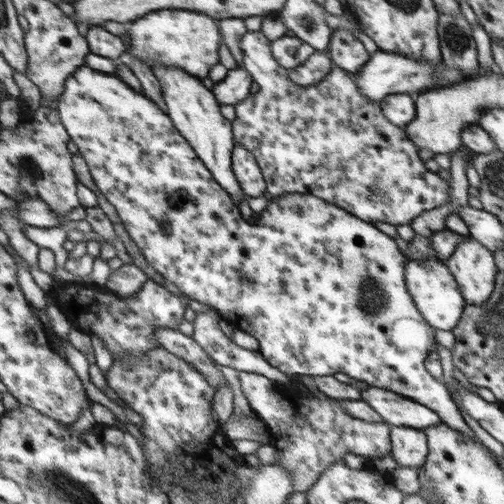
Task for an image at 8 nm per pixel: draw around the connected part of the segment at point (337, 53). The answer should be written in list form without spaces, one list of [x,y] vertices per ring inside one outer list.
[[[348,29],[336,30],[330,52],[335,65],[354,76],[371,58],[371,54],[368,54],[356,34]]]

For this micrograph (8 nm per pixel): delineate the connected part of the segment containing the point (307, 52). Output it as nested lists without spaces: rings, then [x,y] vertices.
[[[285,36],[273,42],[273,52],[280,65],[295,70],[316,55],[317,48],[300,37]]]

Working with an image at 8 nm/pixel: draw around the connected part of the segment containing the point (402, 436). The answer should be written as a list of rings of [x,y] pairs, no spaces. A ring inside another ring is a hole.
[[[391,425],[391,454],[397,466],[422,467],[428,451],[423,429]]]

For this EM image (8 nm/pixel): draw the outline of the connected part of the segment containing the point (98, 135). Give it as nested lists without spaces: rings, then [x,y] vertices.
[[[86,64],[68,79],[66,93],[61,96],[58,103],[61,122],[69,130],[73,141],[80,147],[80,153],[85,157],[96,185],[117,209],[127,232],[141,249],[147,262],[164,276],[171,287],[194,300],[218,309],[224,319],[228,320],[236,329],[246,331],[257,337],[263,355],[276,368],[280,368],[286,374],[323,377],[344,372],[355,380],[368,383],[370,387],[400,393],[406,398],[434,409],[440,415],[442,423],[480,441],[470,427],[466,425],[458,409],[459,406],[451,398],[444,382],[427,370],[428,352],[434,346],[434,328],[428,324],[418,307],[414,306],[415,302],[412,302],[413,295],[407,290],[407,284],[404,284],[406,258],[396,248],[396,242],[390,236],[380,232],[376,226],[368,224],[367,220],[352,214],[352,211],[314,194],[286,194],[282,197],[275,197],[268,202],[267,208],[261,212],[261,219],[258,222],[248,222],[248,219],[242,216],[239,204],[216,181],[215,175],[207,167],[207,163],[204,162],[203,158],[200,158],[195,147],[175,126],[174,120],[168,112],[162,110],[157,102],[145,93],[136,92],[130,84],[126,84],[119,76],[100,73]]]

